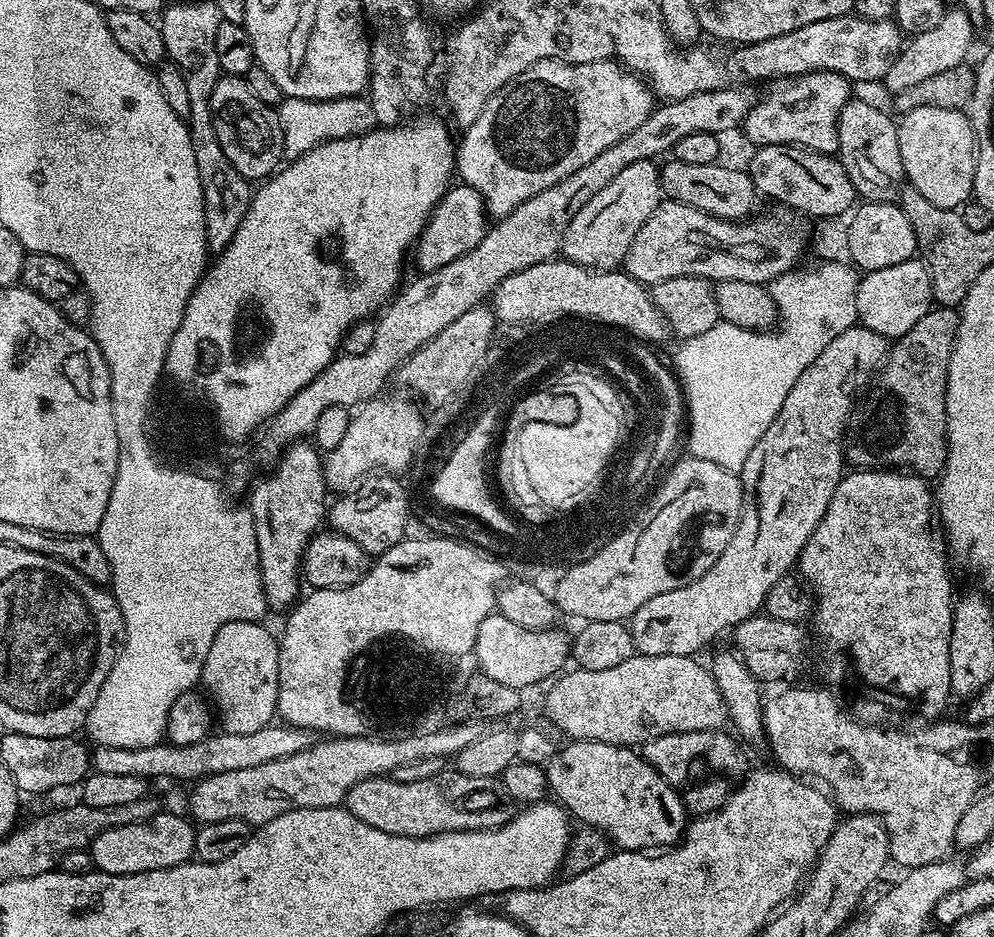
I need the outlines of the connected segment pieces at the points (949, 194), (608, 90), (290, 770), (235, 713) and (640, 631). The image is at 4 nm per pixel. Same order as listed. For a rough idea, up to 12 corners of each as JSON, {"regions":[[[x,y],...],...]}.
{"regions":[[[961,110],[899,117],[907,183],[953,210],[973,199],[976,135]],[[543,60],[463,129],[489,217],[582,170],[652,112],[615,60]],[[464,730],[397,744],[357,736],[205,776],[197,825],[259,826],[335,808],[360,780],[453,757]],[[254,620],[226,622],[202,688],[230,734],[277,715],[280,646]],[[838,334],[738,473],[702,578],[630,617],[639,655],[695,657],[764,608],[845,475],[852,396],[890,347]]]}

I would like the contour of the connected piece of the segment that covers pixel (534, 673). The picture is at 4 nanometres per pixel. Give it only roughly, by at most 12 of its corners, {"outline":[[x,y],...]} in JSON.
{"outline":[[490,615],[476,662],[519,690],[551,681],[570,660],[570,636]]}

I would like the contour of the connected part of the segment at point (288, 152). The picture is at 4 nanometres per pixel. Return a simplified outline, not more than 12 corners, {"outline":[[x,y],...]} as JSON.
{"outline":[[363,95],[279,104],[284,156],[377,127]]}

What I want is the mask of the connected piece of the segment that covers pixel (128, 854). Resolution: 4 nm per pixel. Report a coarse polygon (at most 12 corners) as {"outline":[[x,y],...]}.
{"outline":[[161,810],[102,830],[90,846],[106,874],[189,863],[196,828]]}

